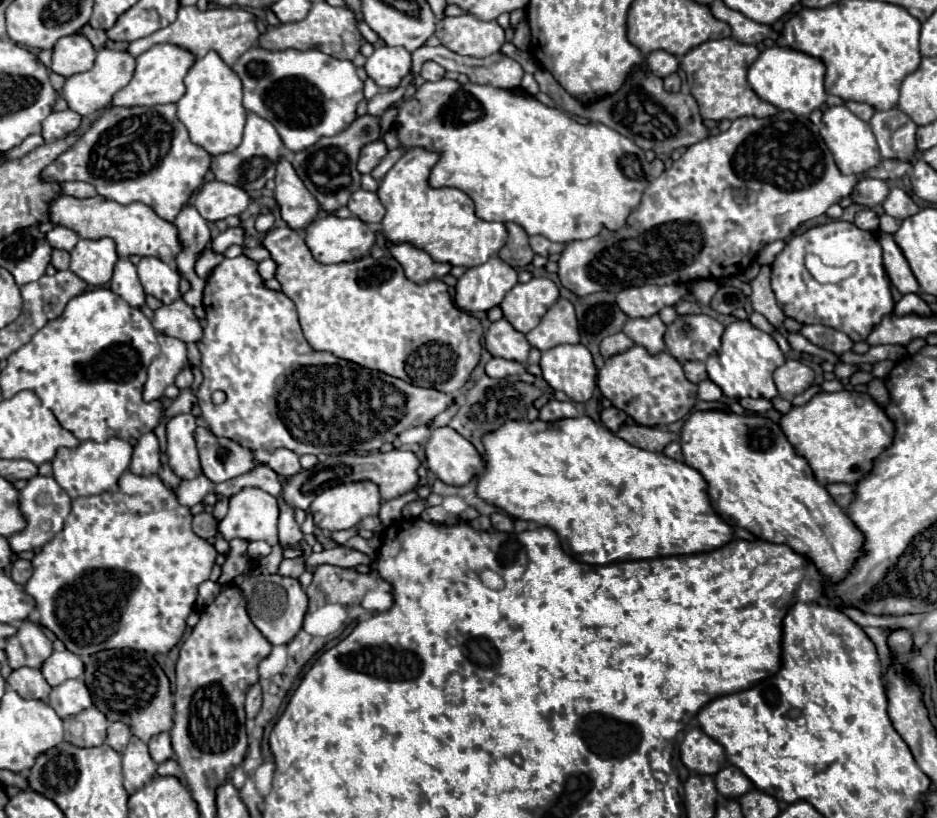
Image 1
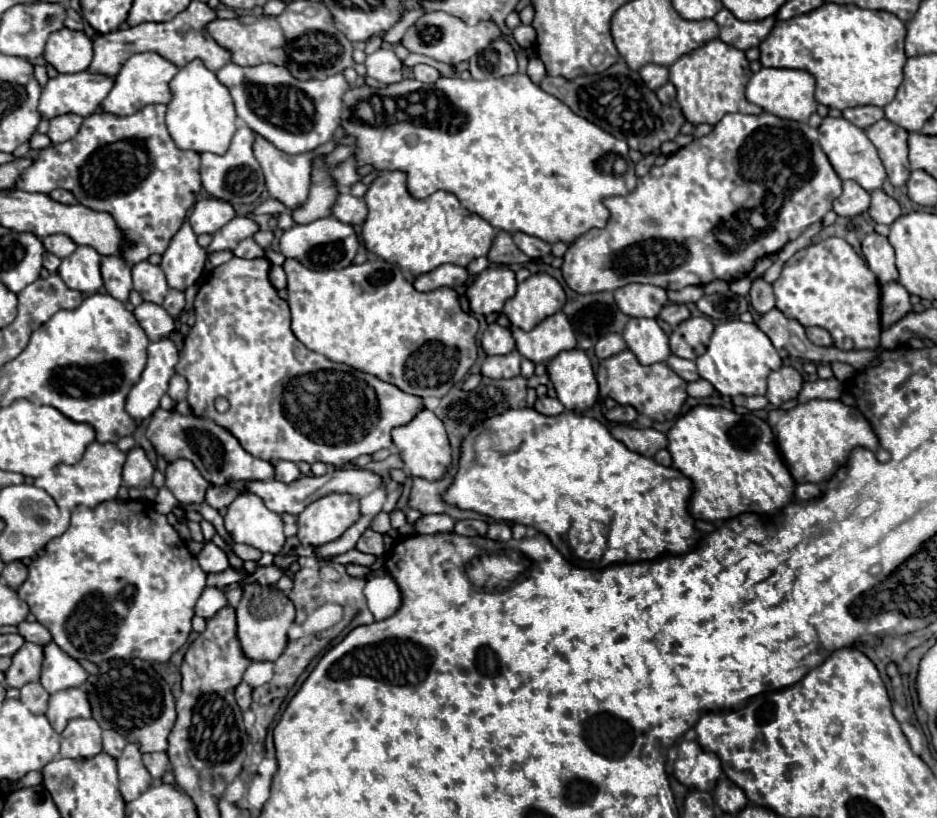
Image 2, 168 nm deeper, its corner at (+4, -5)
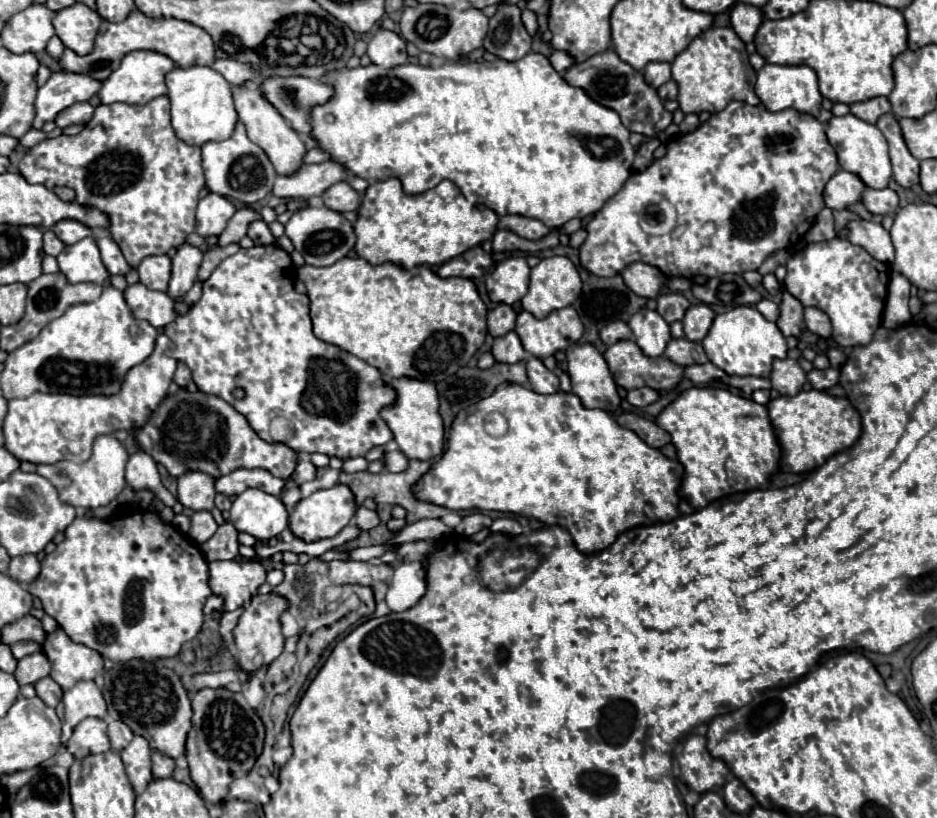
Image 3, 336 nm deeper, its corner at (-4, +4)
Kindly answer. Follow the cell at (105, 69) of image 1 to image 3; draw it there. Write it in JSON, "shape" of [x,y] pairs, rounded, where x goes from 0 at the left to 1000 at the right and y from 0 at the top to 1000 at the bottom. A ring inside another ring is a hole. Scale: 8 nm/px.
{"shape":[[[59,87],[54,89],[52,99],[42,106],[39,123],[37,123],[37,158],[46,158],[50,148],[57,148],[63,136],[69,131],[82,126],[82,123],[95,123],[99,116],[106,114],[110,99],[99,97],[95,92],[76,89],[76,87]]]}

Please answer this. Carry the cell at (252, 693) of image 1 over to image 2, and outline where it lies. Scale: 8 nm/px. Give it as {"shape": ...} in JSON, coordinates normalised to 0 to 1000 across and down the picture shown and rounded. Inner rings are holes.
{"shape":[[[257,834],[251,841],[251,856],[253,856],[253,861],[255,861],[257,868],[266,866],[266,861],[268,861],[268,839],[264,834]]]}

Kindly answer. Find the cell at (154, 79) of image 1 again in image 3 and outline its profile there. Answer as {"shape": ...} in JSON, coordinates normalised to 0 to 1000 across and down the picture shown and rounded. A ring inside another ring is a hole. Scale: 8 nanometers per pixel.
{"shape":[[[140,62],[131,70],[127,84],[123,84],[118,89],[116,97],[112,97],[106,119],[108,126],[116,128],[123,123],[129,126],[138,126],[138,128],[153,128],[159,126],[161,121],[170,119],[170,116],[178,116],[178,104],[176,104],[176,92],[187,82],[187,77],[168,62]]]}

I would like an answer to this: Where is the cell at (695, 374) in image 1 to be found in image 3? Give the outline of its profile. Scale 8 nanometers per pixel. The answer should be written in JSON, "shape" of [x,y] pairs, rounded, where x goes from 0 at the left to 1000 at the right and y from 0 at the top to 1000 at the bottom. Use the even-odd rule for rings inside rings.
{"shape":[[[731,412],[716,414],[708,434],[714,436],[718,444],[727,446],[727,449],[735,449],[735,446],[744,446],[744,444],[755,441],[748,419],[740,419],[735,414],[731,414]]]}

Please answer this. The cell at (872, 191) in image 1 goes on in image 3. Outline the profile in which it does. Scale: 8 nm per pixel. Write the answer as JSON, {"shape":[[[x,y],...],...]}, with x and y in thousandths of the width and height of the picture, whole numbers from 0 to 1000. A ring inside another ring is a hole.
{"shape":[[[895,209],[880,226],[880,233],[878,233],[880,251],[887,256],[904,256],[910,248],[917,248],[921,243],[923,231],[925,226],[912,211]]]}

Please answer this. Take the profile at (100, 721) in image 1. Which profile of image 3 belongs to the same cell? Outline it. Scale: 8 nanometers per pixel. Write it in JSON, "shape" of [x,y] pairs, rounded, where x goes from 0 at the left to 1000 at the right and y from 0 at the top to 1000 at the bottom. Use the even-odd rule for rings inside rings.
{"shape":[[[93,877],[86,881],[72,908],[72,918],[78,925],[93,925],[97,921],[112,921],[116,918],[116,901],[114,901],[114,881],[106,877]]]}

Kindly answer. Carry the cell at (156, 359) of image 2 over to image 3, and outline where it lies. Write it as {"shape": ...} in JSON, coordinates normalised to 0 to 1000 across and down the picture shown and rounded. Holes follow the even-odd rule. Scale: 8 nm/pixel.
{"shape":[[[172,407],[165,419],[165,429],[146,449],[142,449],[125,485],[78,485],[72,480],[35,480],[27,488],[12,488],[10,505],[3,517],[5,549],[20,564],[37,568],[54,568],[61,564],[93,564],[99,539],[106,532],[121,532],[127,524],[150,524],[170,498],[185,466],[189,439],[182,436],[185,417]]]}

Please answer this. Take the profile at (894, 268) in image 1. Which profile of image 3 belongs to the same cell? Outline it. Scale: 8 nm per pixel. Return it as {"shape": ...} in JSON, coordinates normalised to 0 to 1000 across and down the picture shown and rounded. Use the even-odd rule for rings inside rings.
{"shape":[[[917,268],[917,270],[908,270],[904,278],[906,278],[906,295],[908,297],[919,300],[936,319],[953,324],[955,304],[953,304],[949,282],[945,282],[938,270]]]}

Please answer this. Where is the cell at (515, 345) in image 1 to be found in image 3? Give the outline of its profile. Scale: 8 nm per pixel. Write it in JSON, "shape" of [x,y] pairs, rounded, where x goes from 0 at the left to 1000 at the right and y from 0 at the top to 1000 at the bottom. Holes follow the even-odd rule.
{"shape":[[[530,373],[528,378],[522,380],[520,385],[520,397],[522,397],[522,407],[526,412],[535,412],[543,405],[550,402],[550,380],[543,373]]]}

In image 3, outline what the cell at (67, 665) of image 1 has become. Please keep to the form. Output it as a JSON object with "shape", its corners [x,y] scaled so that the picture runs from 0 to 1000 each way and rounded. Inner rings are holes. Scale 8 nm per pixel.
{"shape":[[[67,769],[50,776],[46,796],[54,808],[54,830],[67,842],[78,840],[86,830],[101,830],[110,823],[110,806],[104,796],[78,786]]]}

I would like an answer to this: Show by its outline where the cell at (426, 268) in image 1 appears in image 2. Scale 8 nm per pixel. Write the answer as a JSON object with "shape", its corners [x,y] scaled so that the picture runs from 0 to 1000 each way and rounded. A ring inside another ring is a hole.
{"shape":[[[475,323],[475,325],[469,325],[466,330],[460,330],[456,335],[449,335],[441,350],[447,355],[447,357],[458,357],[458,355],[466,355],[466,352],[473,352],[473,350],[492,350],[501,342],[501,333],[498,328],[494,325],[483,325],[483,323]]]}

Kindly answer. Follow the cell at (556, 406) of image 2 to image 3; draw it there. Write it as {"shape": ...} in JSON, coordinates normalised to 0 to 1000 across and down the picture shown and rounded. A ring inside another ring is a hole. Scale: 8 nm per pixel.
{"shape":[[[575,436],[562,439],[562,461],[571,480],[597,480],[597,463],[580,446]]]}

